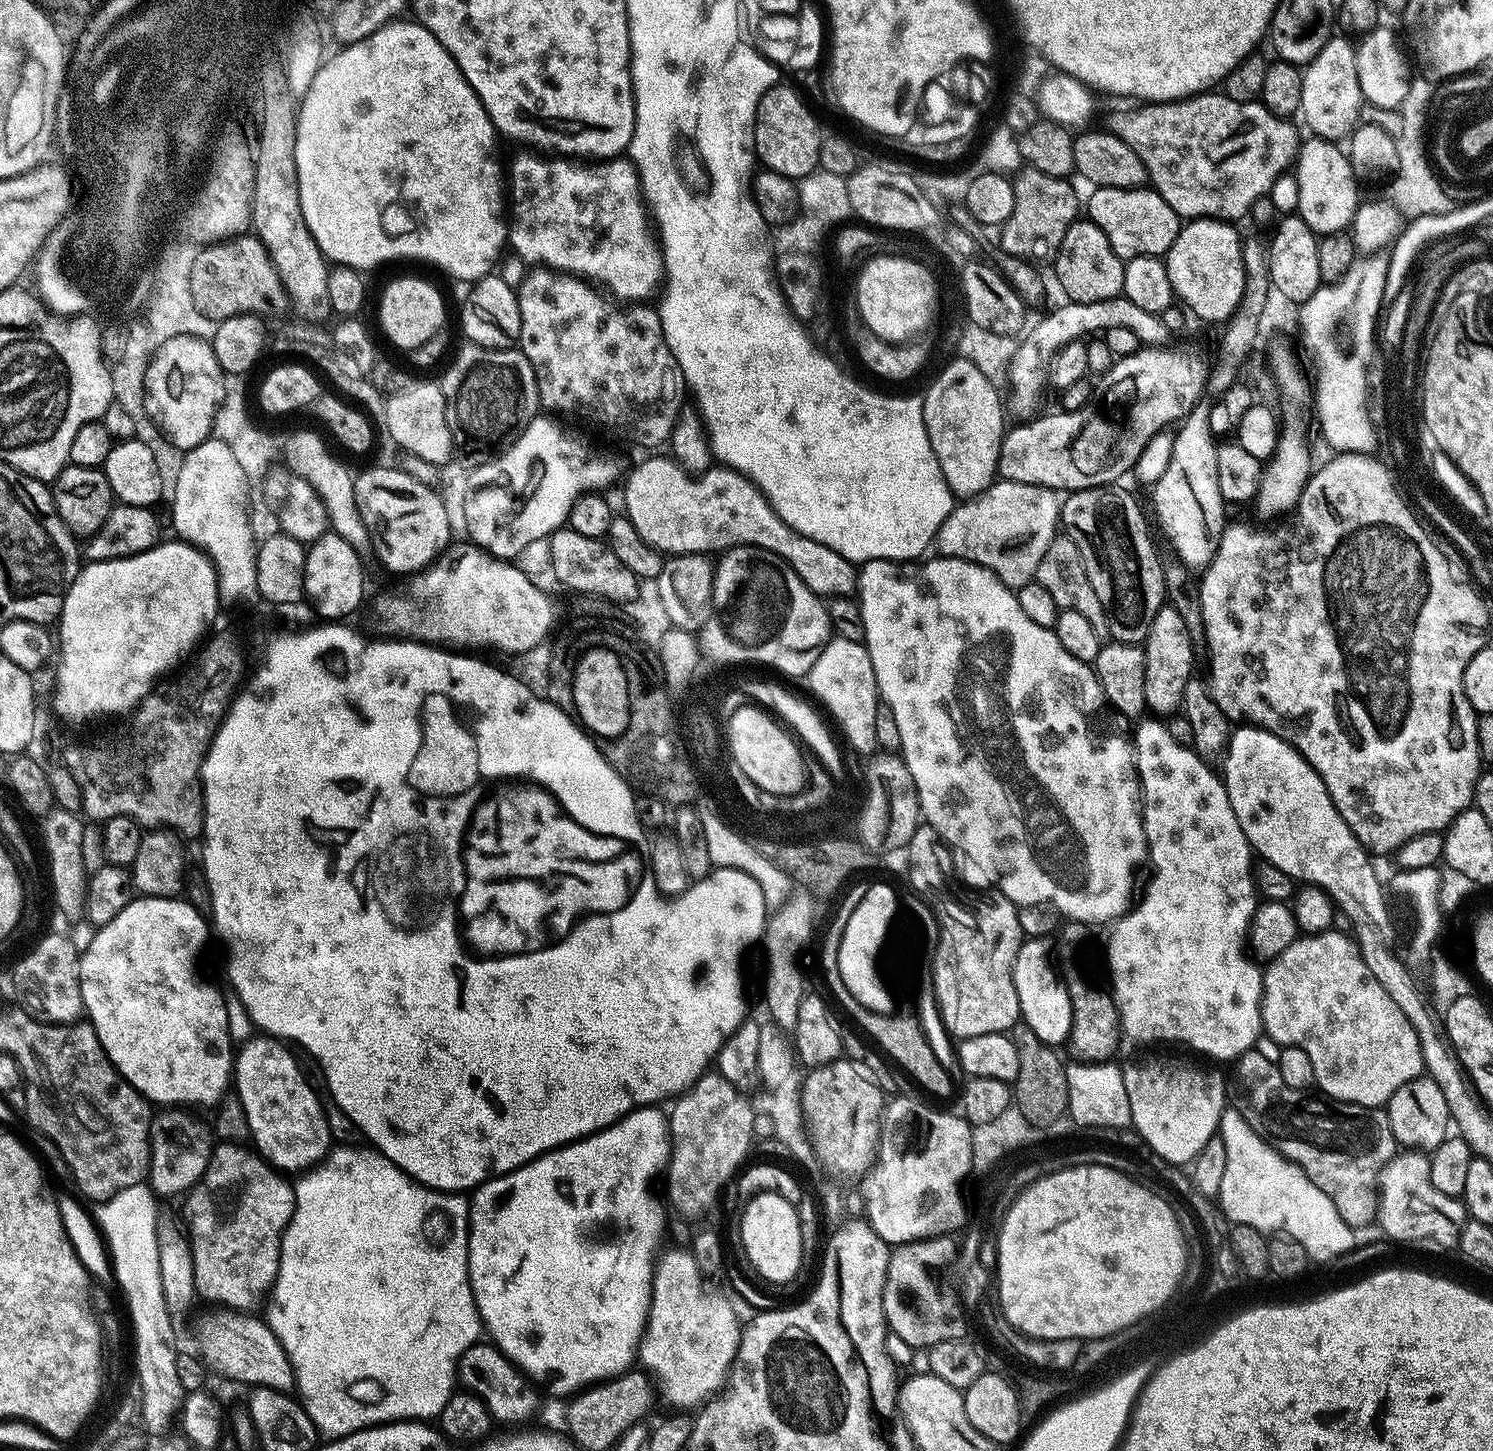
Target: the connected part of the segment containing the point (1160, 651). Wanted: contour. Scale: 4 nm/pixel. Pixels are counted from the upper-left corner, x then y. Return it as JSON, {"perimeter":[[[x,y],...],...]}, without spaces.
{"perimeter":[[[1171,606],[1160,608],[1158,614],[1154,614],[1154,622],[1150,622],[1150,630],[1142,647],[1146,658],[1147,711],[1160,718],[1171,717],[1181,711],[1182,694],[1186,690],[1186,682],[1193,679],[1192,668],[1196,664],[1181,615]]]}

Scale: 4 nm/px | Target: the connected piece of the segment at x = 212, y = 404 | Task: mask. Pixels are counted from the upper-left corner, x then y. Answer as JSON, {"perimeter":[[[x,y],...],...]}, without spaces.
{"perimeter":[[[170,337],[156,349],[144,379],[144,405],[149,420],[163,432],[167,443],[187,450],[212,436],[214,418],[224,397],[225,375],[205,337]]]}

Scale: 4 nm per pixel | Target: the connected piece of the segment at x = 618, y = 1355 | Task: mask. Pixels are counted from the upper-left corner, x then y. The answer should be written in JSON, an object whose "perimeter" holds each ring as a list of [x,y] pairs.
{"perimeter":[[[656,1106],[636,1108],[633,1112],[627,1112],[622,1119],[618,1122],[614,1122],[609,1128],[604,1128],[601,1132],[594,1132],[592,1135],[584,1137],[583,1140],[575,1140],[572,1144],[564,1144],[561,1148],[555,1148],[553,1152],[543,1152],[541,1156],[534,1158],[529,1164],[523,1164],[521,1168],[515,1168],[513,1172],[507,1172],[501,1176],[494,1176],[492,1179],[484,1181],[479,1188],[471,1193],[468,1201],[468,1281],[472,1287],[474,1302],[476,1303],[478,1314],[480,1315],[483,1331],[486,1333],[487,1339],[495,1344],[496,1347],[500,1349],[501,1354],[504,1355],[511,1364],[516,1365],[533,1385],[539,1386],[541,1389],[544,1387],[552,1396],[566,1396],[565,1398],[568,1398],[583,1389],[589,1389],[593,1385],[597,1385],[603,1381],[614,1380],[617,1376],[628,1372],[637,1359],[640,1340],[644,1337],[644,1329],[648,1327],[648,1311],[652,1305],[652,1280],[656,1275],[658,1253],[661,1251],[660,1239],[664,1236],[665,1205],[662,1203],[662,1200],[662,1205],[660,1205],[659,1198],[652,1193],[652,1183],[655,1182],[656,1175],[658,1175],[659,1172],[661,1175],[661,1173],[667,1169],[668,1158],[672,1154],[672,1141],[668,1135],[668,1116],[665,1115],[665,1113],[660,1113],[660,1110],[661,1109]]]}

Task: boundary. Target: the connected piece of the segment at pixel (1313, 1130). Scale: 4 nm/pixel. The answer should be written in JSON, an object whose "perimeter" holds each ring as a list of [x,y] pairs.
{"perimeter":[[[1255,1050],[1251,1052],[1243,1052],[1235,1062],[1231,1065],[1232,1076],[1230,1072],[1230,1100],[1234,1105],[1238,1114],[1242,1114],[1242,1118],[1246,1118],[1246,1122],[1250,1126],[1250,1130],[1254,1130],[1254,1134],[1258,1134],[1264,1140],[1267,1140],[1272,1147],[1276,1148],[1290,1162],[1294,1162],[1306,1174],[1306,1178],[1310,1178],[1310,1182],[1314,1182],[1314,1186],[1318,1186],[1318,1190],[1322,1190],[1322,1194],[1326,1194],[1326,1198],[1330,1198],[1330,1202],[1334,1202],[1334,1210],[1338,1210],[1338,1214],[1342,1214],[1342,1218],[1354,1230],[1361,1230],[1368,1223],[1375,1221],[1378,1216],[1378,1189],[1380,1186],[1380,1171],[1386,1167],[1391,1160],[1398,1155],[1398,1145],[1394,1134],[1390,1130],[1390,1118],[1384,1108],[1367,1108],[1366,1106],[1358,1106],[1350,1102],[1342,1102],[1334,1100],[1331,1096],[1323,1094],[1315,1094],[1311,1091],[1299,1092],[1294,1090],[1294,1086],[1286,1086],[1286,1082],[1282,1082],[1282,1078],[1276,1069],[1276,1061],[1270,1058],[1262,1058],[1262,1054],[1258,1054]]]}

